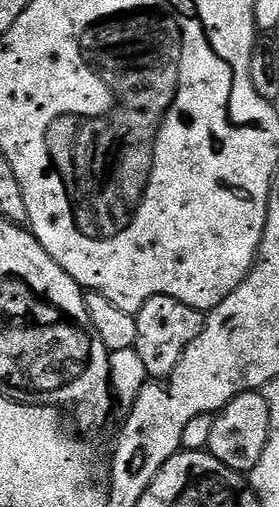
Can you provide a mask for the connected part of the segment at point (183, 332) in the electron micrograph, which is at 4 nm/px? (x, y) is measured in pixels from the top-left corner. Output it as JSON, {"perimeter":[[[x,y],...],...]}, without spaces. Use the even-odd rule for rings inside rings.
{"perimeter":[[[156,295],[137,310],[136,316],[133,347],[143,361],[145,374],[153,381],[168,380],[175,365],[179,365],[179,357],[183,357],[187,345],[191,345],[191,341],[195,341],[195,337],[199,337],[199,333],[205,328],[205,315],[191,305],[183,305],[183,301],[175,297]]]}

